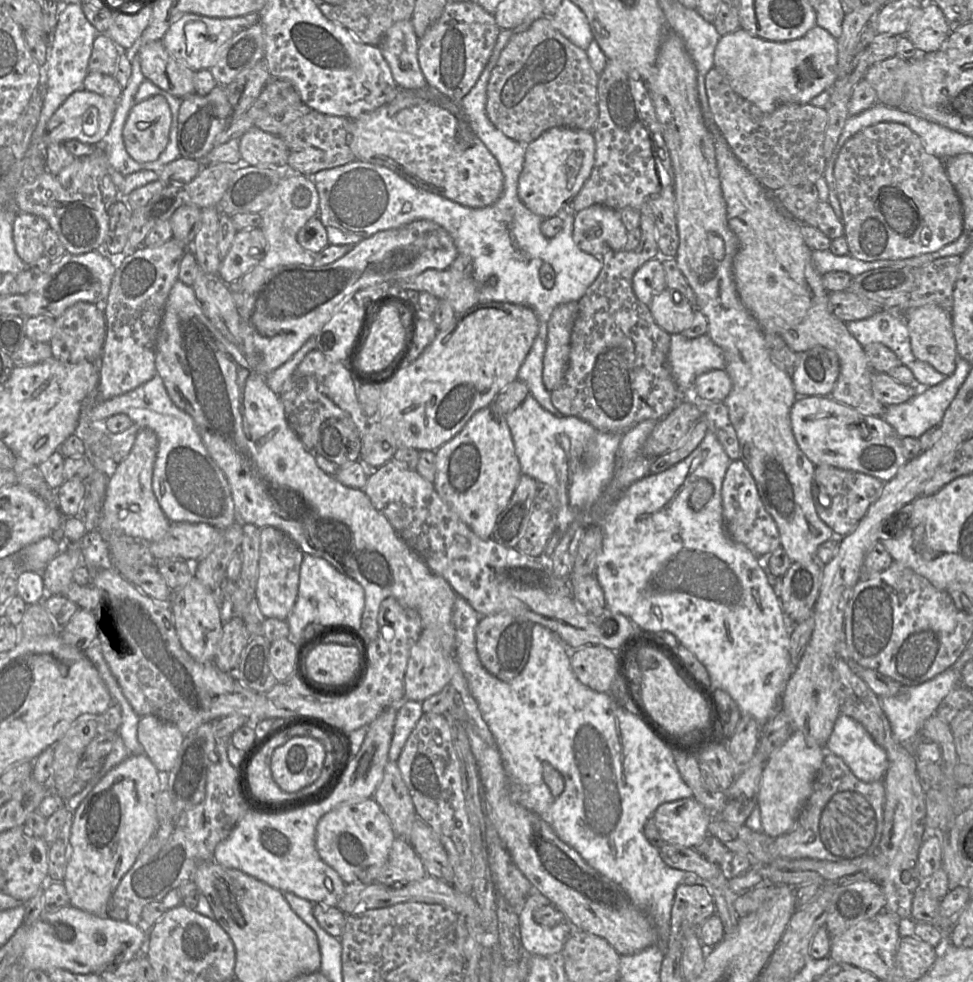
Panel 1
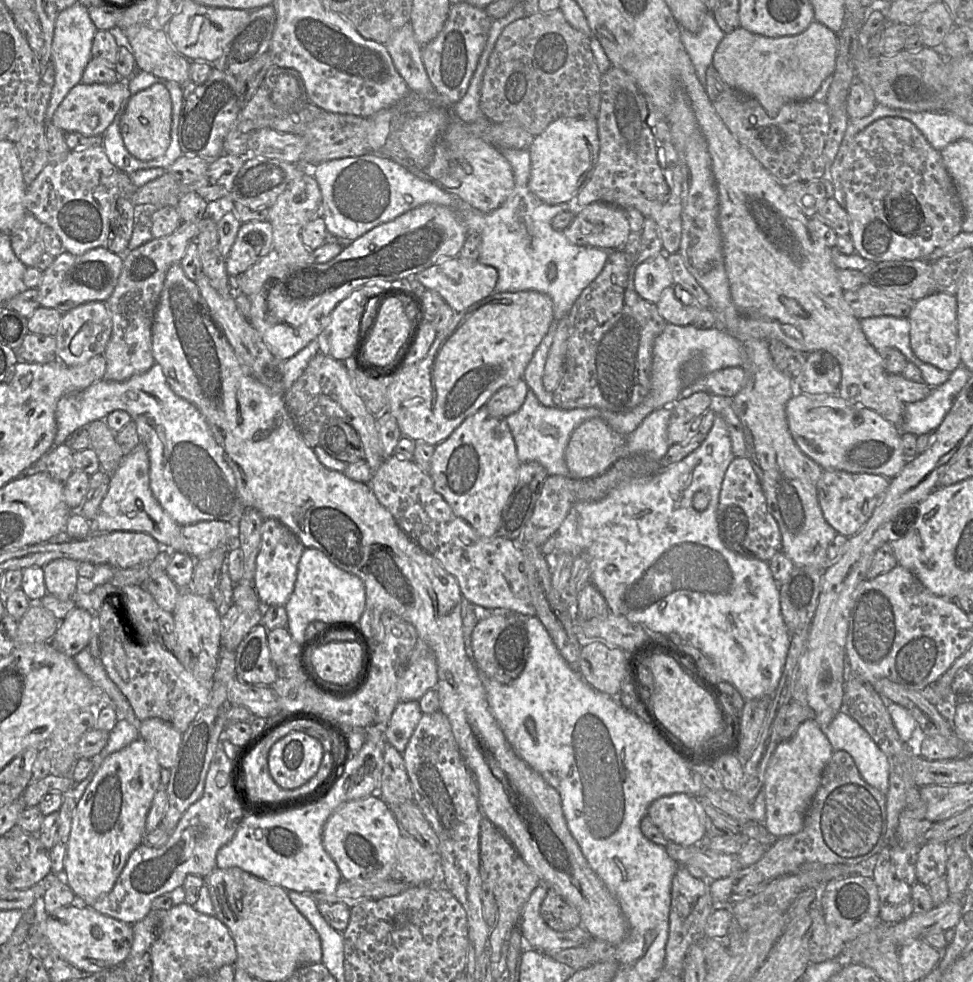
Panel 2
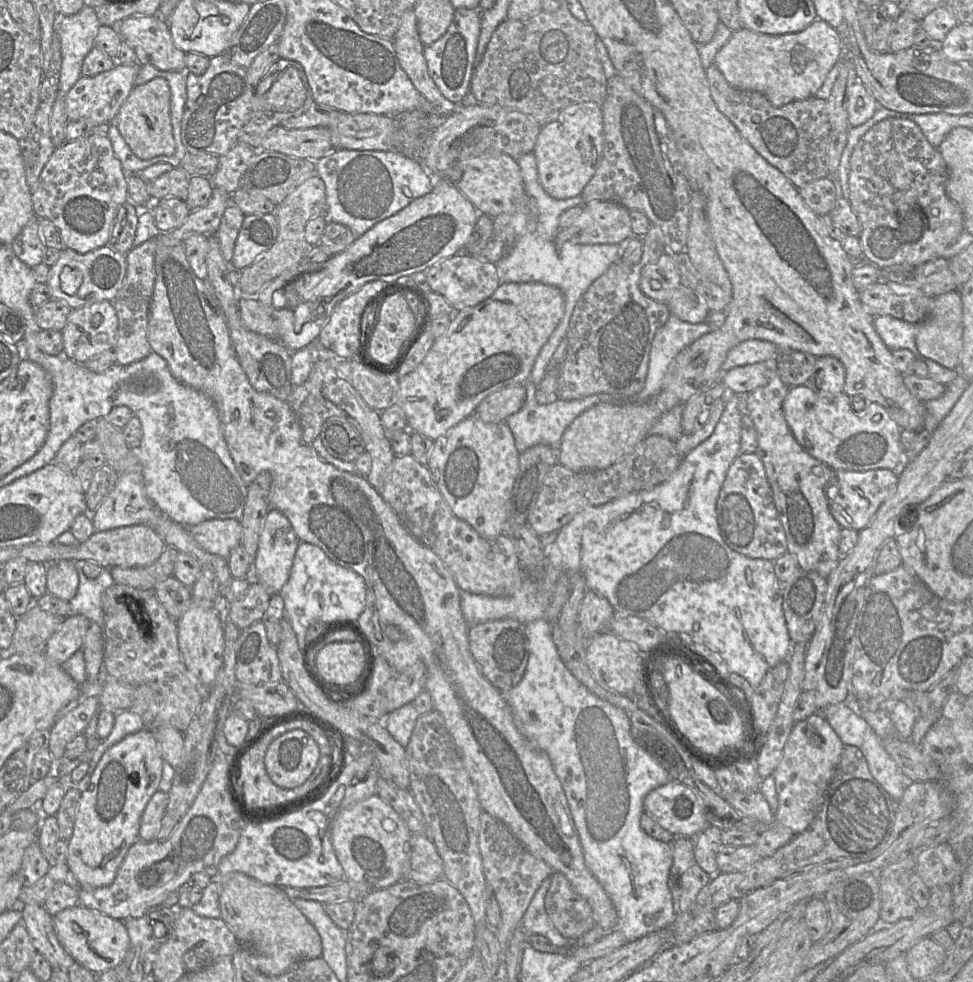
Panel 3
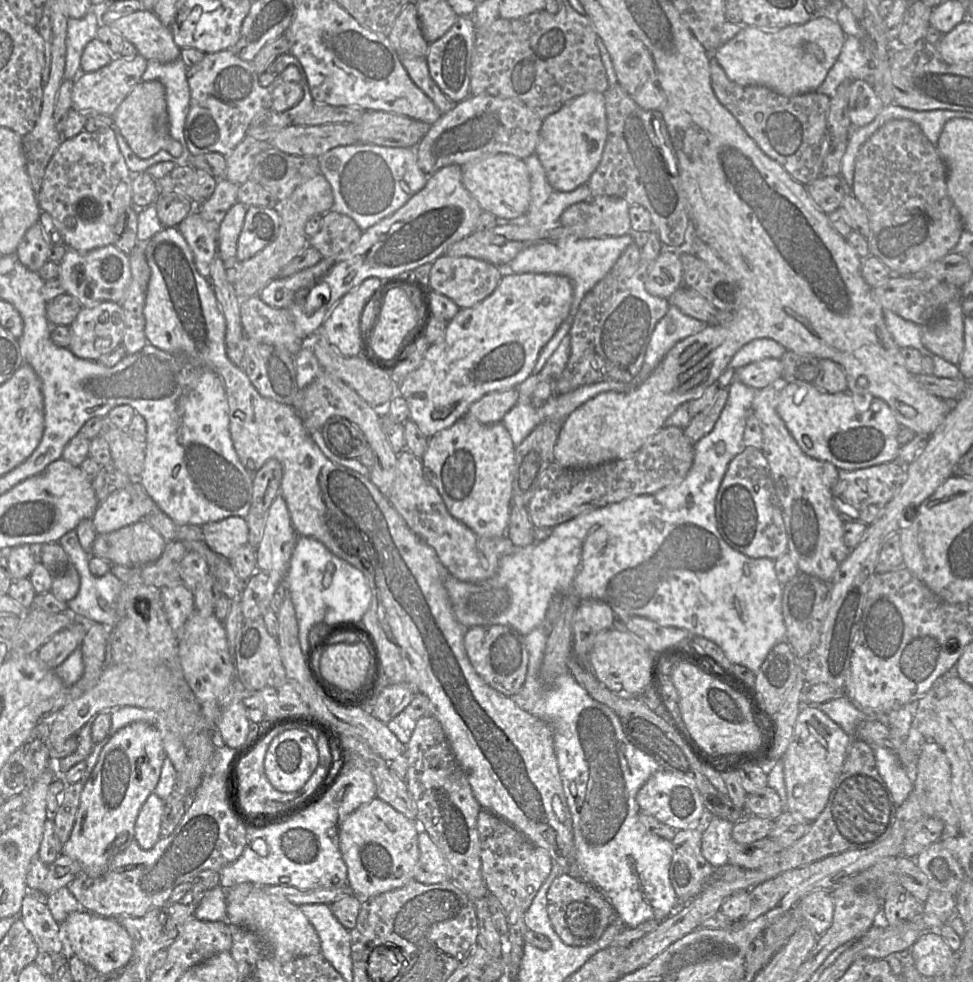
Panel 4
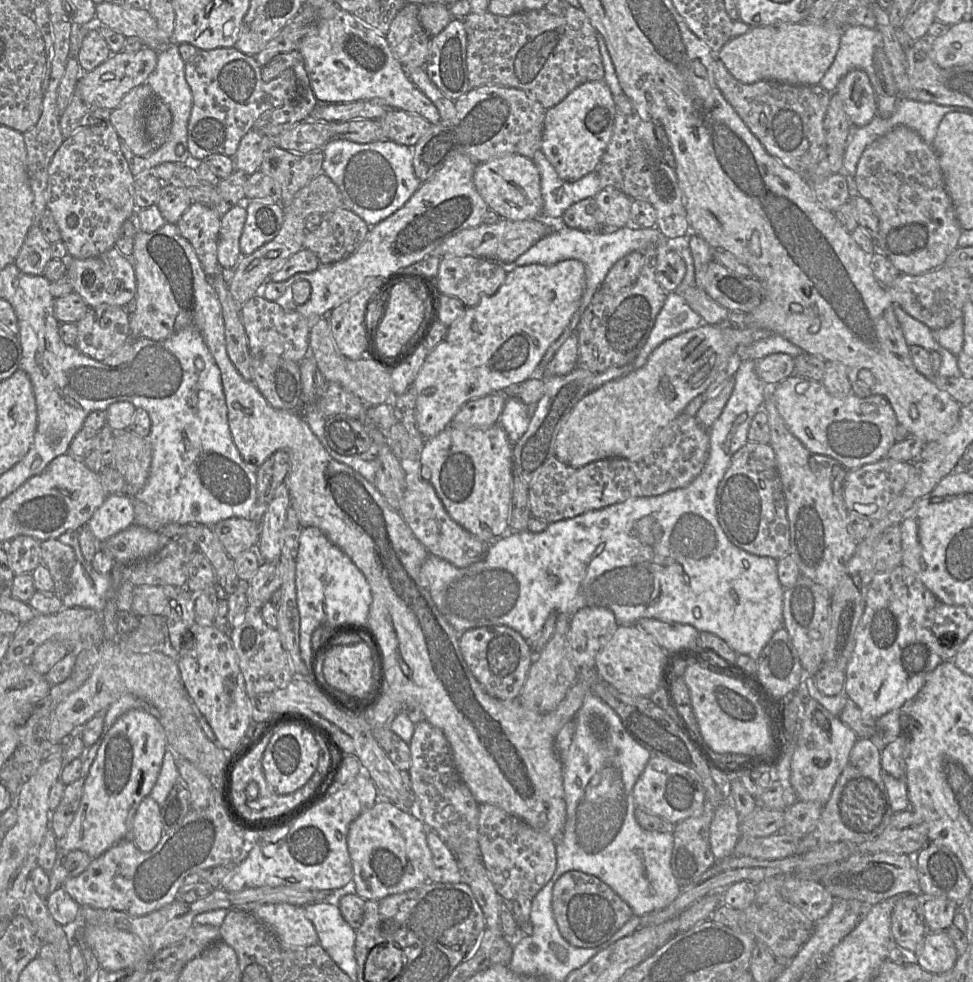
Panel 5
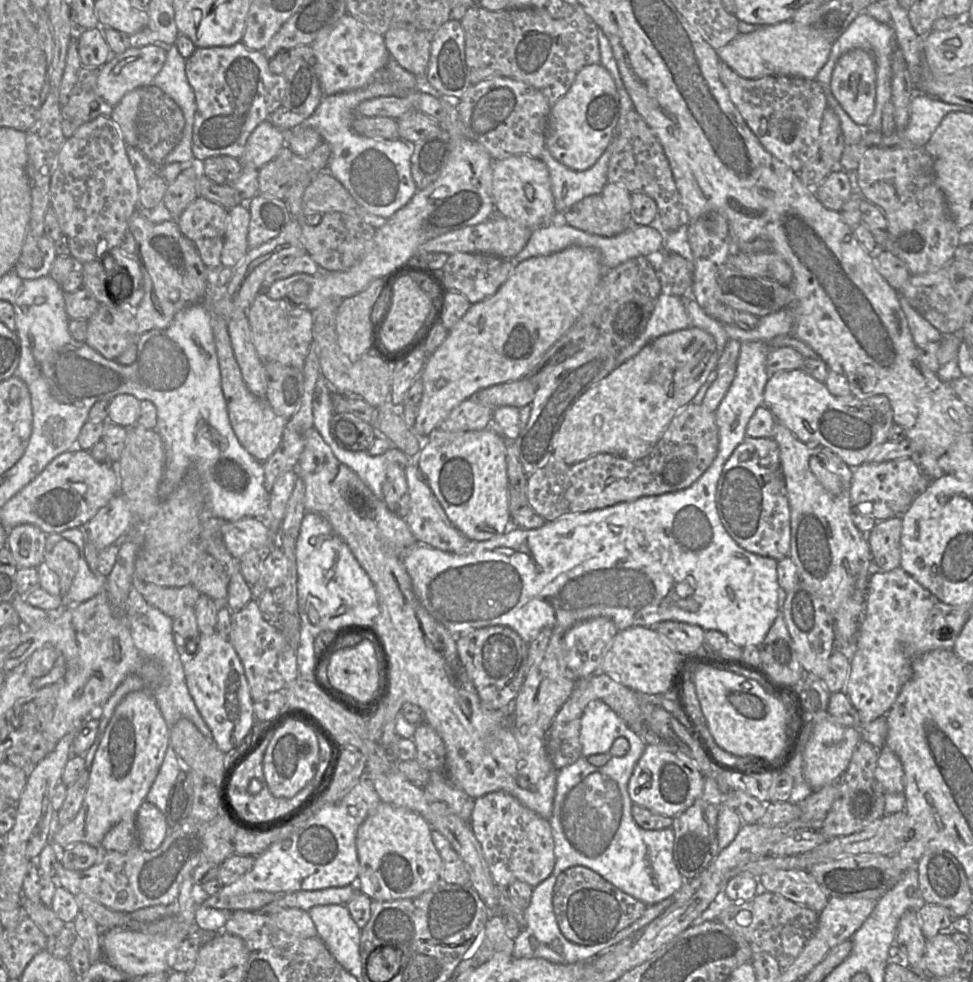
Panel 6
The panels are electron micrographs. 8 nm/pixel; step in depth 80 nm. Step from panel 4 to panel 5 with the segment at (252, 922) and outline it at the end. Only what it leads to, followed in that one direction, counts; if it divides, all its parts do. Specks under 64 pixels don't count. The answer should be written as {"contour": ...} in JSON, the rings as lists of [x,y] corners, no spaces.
{"contour":[[[269,903],[257,906],[254,915],[269,926],[285,948],[302,948],[319,943],[304,906],[289,903]]]}

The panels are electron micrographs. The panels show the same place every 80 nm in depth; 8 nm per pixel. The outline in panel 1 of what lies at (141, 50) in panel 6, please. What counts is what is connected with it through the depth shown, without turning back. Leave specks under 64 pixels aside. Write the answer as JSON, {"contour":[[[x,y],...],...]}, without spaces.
{"contour":[[[86,89],[73,92],[49,119],[44,133],[44,145],[79,140],[91,145],[101,145],[112,123],[117,101]]]}

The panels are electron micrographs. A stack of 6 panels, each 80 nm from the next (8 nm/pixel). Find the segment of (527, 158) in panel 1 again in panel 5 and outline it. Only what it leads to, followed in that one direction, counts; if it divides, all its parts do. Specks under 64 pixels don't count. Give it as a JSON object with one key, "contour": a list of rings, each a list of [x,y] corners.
{"contour":[[[604,80],[586,82],[546,110],[540,150],[560,179],[575,182],[596,171],[612,136],[615,101]]]}

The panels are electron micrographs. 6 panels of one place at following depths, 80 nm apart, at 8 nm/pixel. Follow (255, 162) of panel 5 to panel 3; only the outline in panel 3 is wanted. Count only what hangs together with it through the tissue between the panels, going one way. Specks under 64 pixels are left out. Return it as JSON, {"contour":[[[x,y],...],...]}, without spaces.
{"contour":[[[236,143],[226,154],[219,156],[218,168],[209,178],[212,186],[232,195],[239,188],[241,176],[254,153],[255,149],[249,145]]]}

